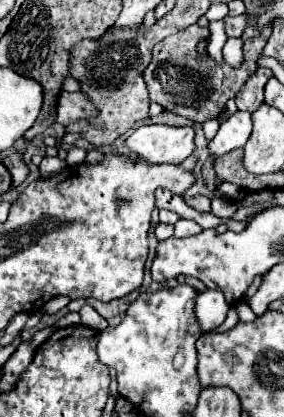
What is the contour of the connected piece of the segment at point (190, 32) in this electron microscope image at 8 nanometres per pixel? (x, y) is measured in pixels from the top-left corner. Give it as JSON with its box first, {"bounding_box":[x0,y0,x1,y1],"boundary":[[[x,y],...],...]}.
{"bounding_box":[145,25,265,123],"boundary":[[[191,25],[175,35],[169,35],[167,39],[159,41],[159,45],[153,47],[153,59],[145,69],[145,83],[149,89],[149,99],[159,103],[165,111],[183,115],[195,123],[203,123],[207,119],[213,119],[227,103],[227,99],[235,97],[241,85],[253,75],[257,69],[257,57],[261,55],[265,47],[265,39],[259,35],[253,39],[247,39],[243,45],[245,61],[241,69],[233,69],[227,63],[215,63],[211,57],[201,59],[195,51],[195,45],[201,37],[207,37],[209,31],[199,25]]]}

